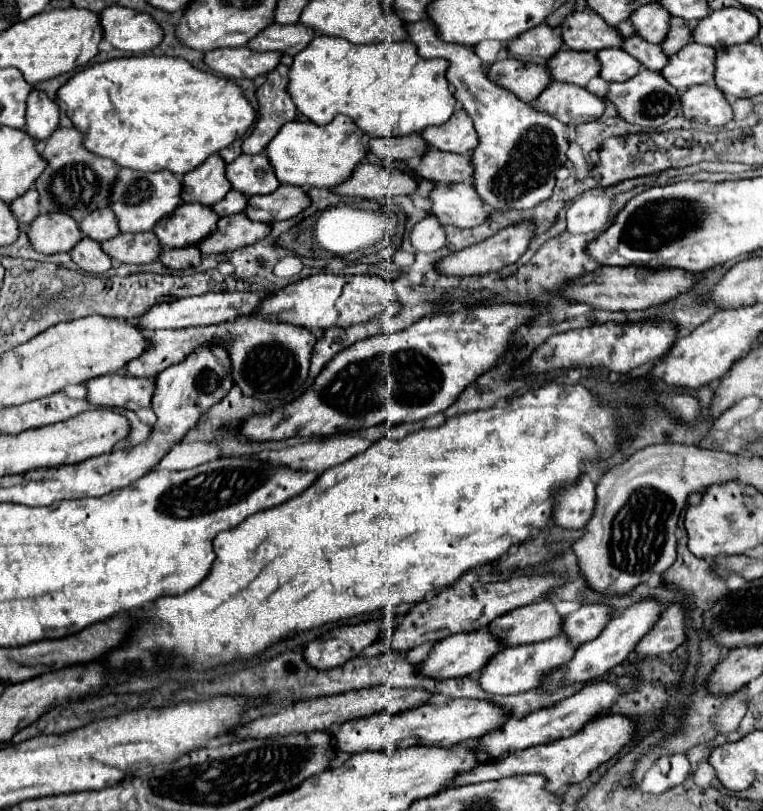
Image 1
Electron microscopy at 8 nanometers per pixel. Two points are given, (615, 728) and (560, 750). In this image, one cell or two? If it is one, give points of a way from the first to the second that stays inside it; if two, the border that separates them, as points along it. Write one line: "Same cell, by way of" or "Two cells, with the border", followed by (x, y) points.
Same cell, by way of (609, 728), (568, 757)

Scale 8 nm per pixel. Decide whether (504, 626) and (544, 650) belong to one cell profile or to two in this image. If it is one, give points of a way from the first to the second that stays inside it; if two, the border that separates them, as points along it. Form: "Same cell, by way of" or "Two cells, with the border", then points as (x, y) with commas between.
Two cells, with the border (503, 647), (518, 647), (519, 645), (529, 643), (538, 643), (539, 641), (545, 641), (545, 639), (558, 637), (561, 634)

